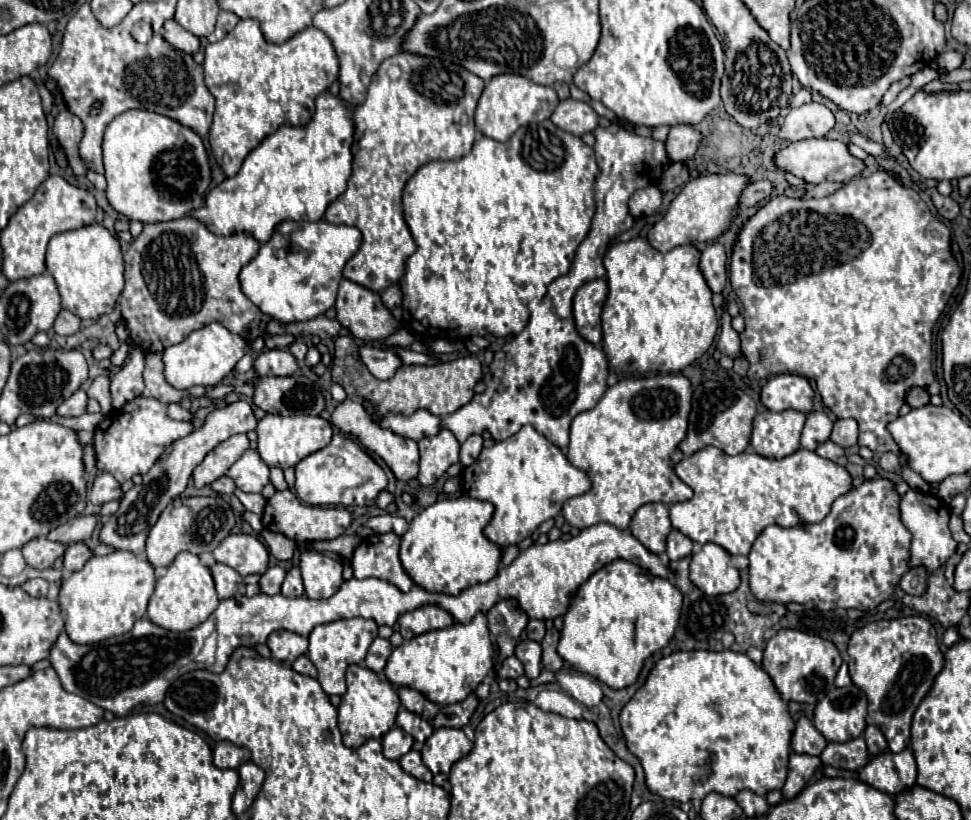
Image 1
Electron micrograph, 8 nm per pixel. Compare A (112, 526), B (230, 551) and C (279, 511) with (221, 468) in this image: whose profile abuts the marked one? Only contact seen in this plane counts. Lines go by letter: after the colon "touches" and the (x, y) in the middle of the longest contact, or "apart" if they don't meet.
A: touches (213, 449)
B: apart
C: apart

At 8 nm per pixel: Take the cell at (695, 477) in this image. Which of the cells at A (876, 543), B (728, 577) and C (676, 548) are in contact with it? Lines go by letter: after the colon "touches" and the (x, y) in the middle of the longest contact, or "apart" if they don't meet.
A: touches (798, 525)
B: touches (718, 545)
C: touches (686, 535)

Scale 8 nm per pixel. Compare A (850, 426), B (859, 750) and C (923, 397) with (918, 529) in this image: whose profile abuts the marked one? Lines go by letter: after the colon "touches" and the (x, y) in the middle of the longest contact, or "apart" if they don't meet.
A: apart
B: apart
C: apart

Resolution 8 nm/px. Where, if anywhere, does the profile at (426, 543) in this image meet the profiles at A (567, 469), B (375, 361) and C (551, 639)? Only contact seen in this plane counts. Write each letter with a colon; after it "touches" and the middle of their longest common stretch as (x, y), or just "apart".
A: touches (489, 520)
B: apart
C: apart

